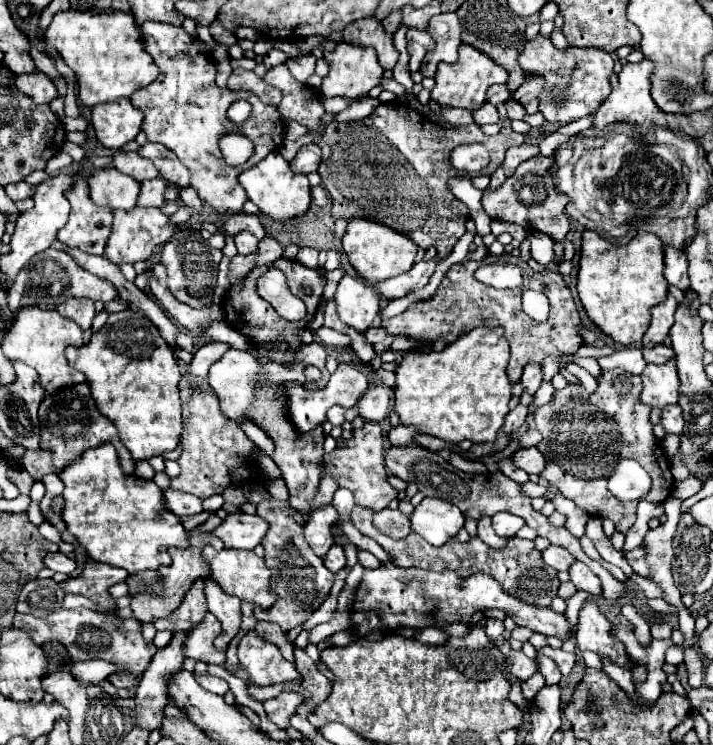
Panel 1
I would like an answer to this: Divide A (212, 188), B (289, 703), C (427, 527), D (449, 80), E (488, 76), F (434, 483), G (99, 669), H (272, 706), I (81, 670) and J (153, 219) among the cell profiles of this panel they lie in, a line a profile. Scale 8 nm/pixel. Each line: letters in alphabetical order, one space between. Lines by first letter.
A
B H
C
D E
F
G I
J

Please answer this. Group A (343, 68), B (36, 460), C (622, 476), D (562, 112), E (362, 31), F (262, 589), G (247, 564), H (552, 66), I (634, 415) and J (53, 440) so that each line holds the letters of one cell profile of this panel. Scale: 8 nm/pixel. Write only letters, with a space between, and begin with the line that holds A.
A
B
C
D H
E
F G
I
J

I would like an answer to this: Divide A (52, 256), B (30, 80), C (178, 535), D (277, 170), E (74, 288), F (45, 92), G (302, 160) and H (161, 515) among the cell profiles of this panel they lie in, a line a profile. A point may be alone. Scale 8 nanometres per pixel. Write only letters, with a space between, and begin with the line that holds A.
A E
B F
C H
D
G

